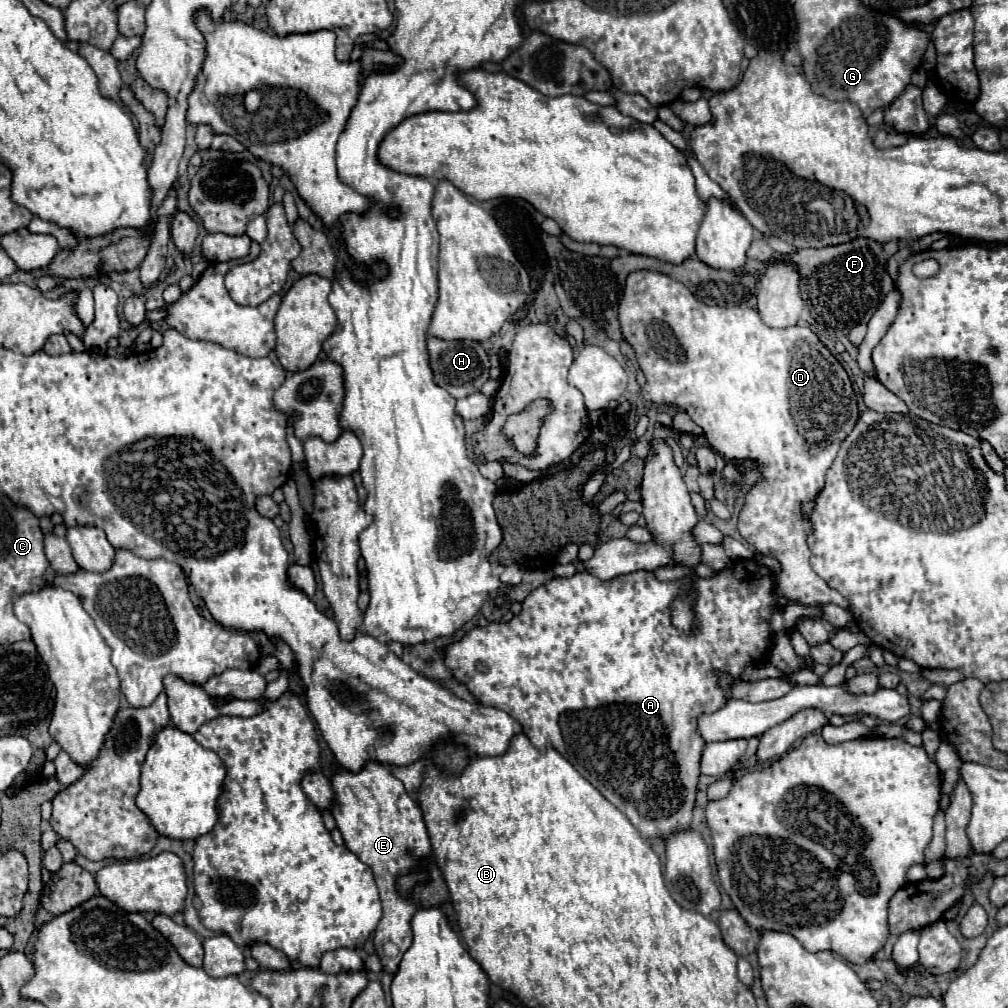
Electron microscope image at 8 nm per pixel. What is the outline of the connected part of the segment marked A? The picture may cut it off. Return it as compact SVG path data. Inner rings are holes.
M735 561L727 571L717 573L713 579L699 579L695 583L697 593L697 605L695 605L695 617L697 617L697 629L693 635L685 635L683 631L675 629L671 625L671 613L669 603L681 595L681 581L663 583L653 577L649 571L635 571L631 575L621 575L607 581L601 581L599 577L591 573L575 573L567 579L551 579L545 585L537 587L527 595L523 601L523 611L513 617L509 623L491 623L487 627L475 627L471 629L459 643L449 645L445 653L445 665L455 673L459 681L467 685L467 689L483 703L501 711L507 711L511 717L519 719L523 727L527 727L527 737L535 747L551 745L557 749L607 801L611 801L619 811L627 815L627 819L639 829L639 833L649 837L661 837L667 839L673 833L687 831L693 819L693 805L695 805L695 793L697 793L697 779L699 779L699 761L701 751L705 747L699 731L697 731L697 717L701 713L715 713L723 703L727 701L725 691L717 685L715 671L729 671L731 675L741 675L747 665L759 665L767 663L769 651L773 645L771 639L771 627L769 619L775 613L775 601L773 601L773 589L775 589L775 577L769 567L761 567L757 561ZM477 663L485 663L487 671L477 671Z

